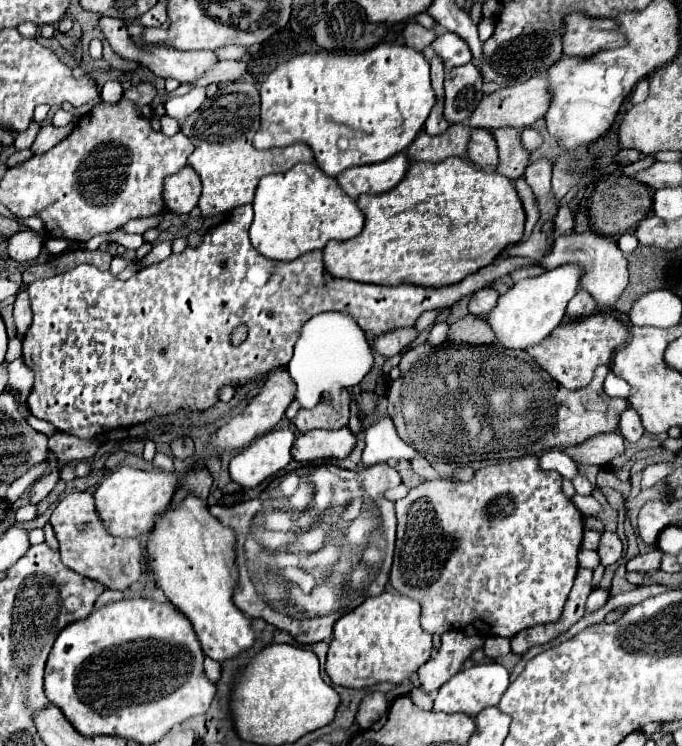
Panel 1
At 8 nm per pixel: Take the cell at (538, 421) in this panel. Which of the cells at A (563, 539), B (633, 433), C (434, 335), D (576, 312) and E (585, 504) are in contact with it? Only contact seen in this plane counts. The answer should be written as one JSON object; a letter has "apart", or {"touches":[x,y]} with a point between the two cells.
{"A":{"touches":[517,457]},"B":{"touches":[619,417]},"C":{"touches":[435,346]},"D":"apart","E":"apart"}

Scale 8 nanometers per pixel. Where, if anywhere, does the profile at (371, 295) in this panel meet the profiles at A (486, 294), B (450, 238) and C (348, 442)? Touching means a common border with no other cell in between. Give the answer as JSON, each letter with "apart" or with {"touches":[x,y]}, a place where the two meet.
{"A":{"touches":[480,288]},"B":{"touches":[410,283]},"C":"apart"}

